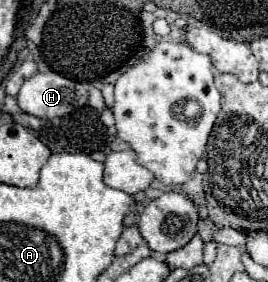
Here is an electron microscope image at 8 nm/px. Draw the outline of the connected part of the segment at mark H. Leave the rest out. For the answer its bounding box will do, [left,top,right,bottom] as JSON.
[17,72,89,118]

